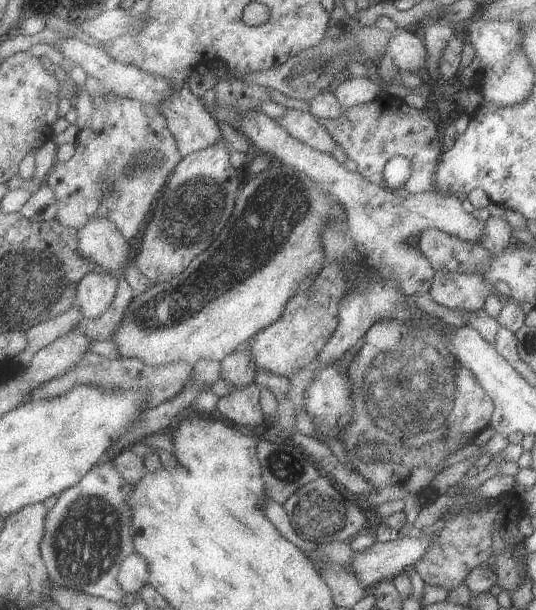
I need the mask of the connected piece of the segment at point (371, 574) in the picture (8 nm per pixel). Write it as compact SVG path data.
M424 534L422 538L406 536L386 543L376 541L370 548L366 548L362 552L354 552L354 560L352 560L350 568L352 568L352 572L356 572L360 586L373 591L379 584L386 580L393 580L400 573L407 572L413 565L416 565L424 555L428 554L428 546L430 546L430 542L434 542L434 538L436 538L436 534Z

